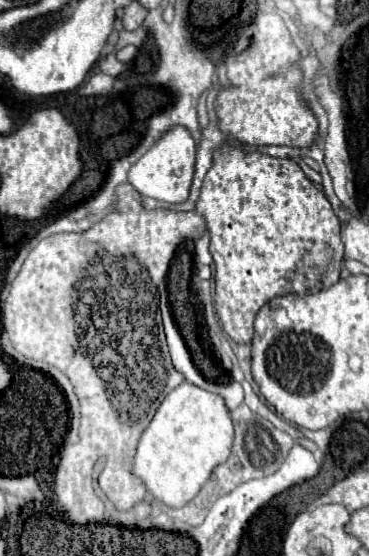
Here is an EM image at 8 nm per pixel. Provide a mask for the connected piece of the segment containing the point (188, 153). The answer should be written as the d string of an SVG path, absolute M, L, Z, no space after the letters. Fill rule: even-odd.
M173 127L129 171L129 183L143 195L165 203L185 203L195 173L195 143L187 129Z

